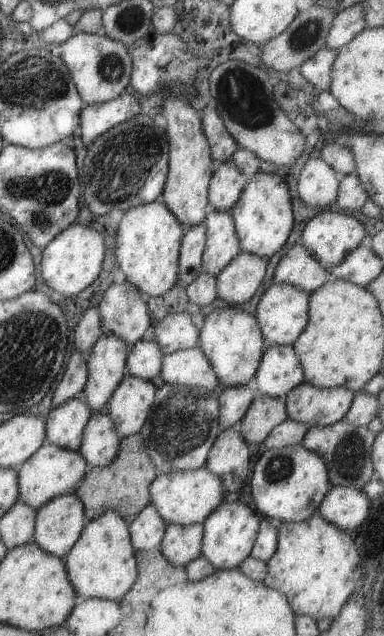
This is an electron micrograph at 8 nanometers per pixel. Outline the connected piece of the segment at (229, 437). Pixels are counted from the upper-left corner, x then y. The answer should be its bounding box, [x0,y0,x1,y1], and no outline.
[205,426,250,501]

